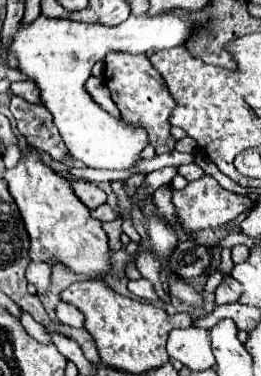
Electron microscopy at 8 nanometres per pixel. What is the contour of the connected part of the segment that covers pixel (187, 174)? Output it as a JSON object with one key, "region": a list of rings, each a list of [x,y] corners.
{"region":[[[188,164],[188,166],[178,166],[178,174],[184,176],[186,180],[196,180],[196,178],[200,178],[204,174],[204,170],[200,166],[196,166],[196,164]]]}

